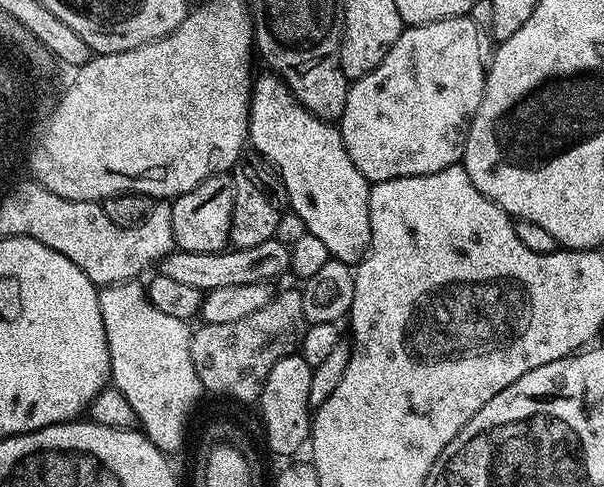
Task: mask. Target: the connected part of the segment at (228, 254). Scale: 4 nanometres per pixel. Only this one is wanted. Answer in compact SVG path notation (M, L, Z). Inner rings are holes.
M273 239L247 249L227 248L220 253L201 253L175 248L157 262L157 272L163 277L173 279L203 291L216 287L232 287L236 283L246 283L265 278L266 273L286 273L290 267L290 251L285 245Z

